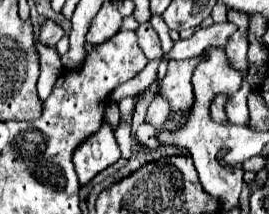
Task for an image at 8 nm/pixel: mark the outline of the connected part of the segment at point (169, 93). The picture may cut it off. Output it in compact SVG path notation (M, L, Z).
M199 57L187 59L187 61L169 61L167 75L161 81L163 97L171 103L171 113L181 111L187 119L187 113L191 109L191 73L195 71Z

